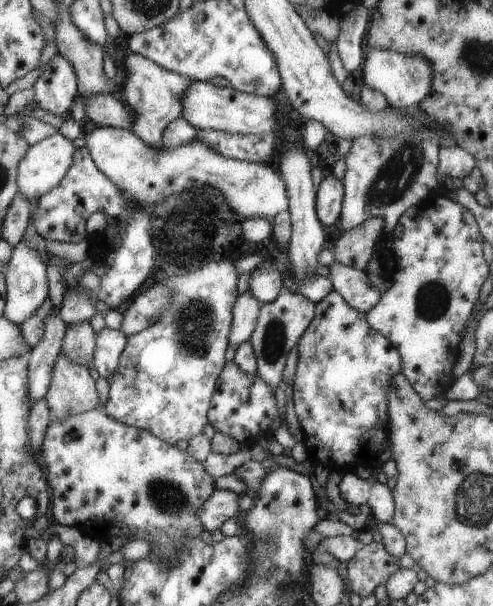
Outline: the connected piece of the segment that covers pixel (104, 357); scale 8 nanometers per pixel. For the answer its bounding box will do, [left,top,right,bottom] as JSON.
[90,327,128,379]

